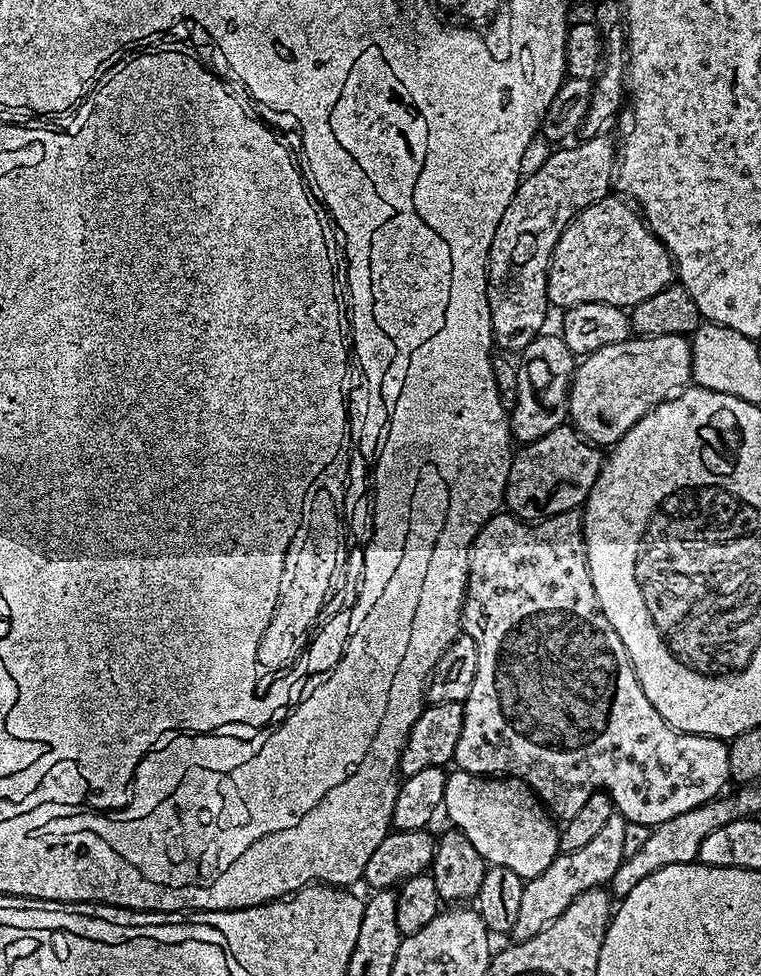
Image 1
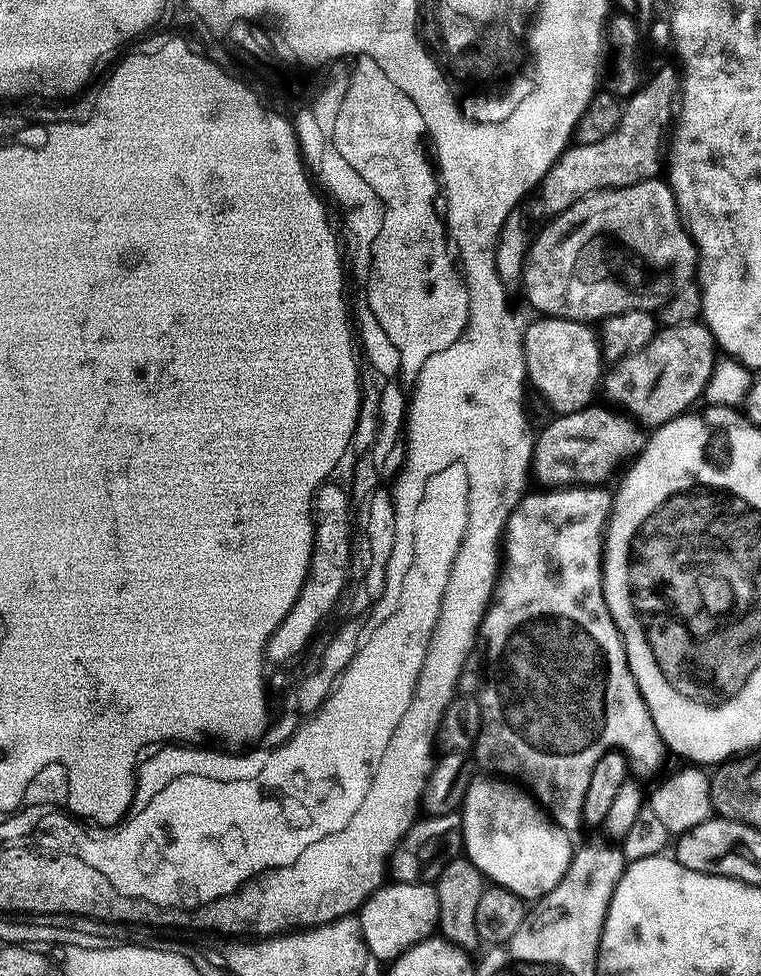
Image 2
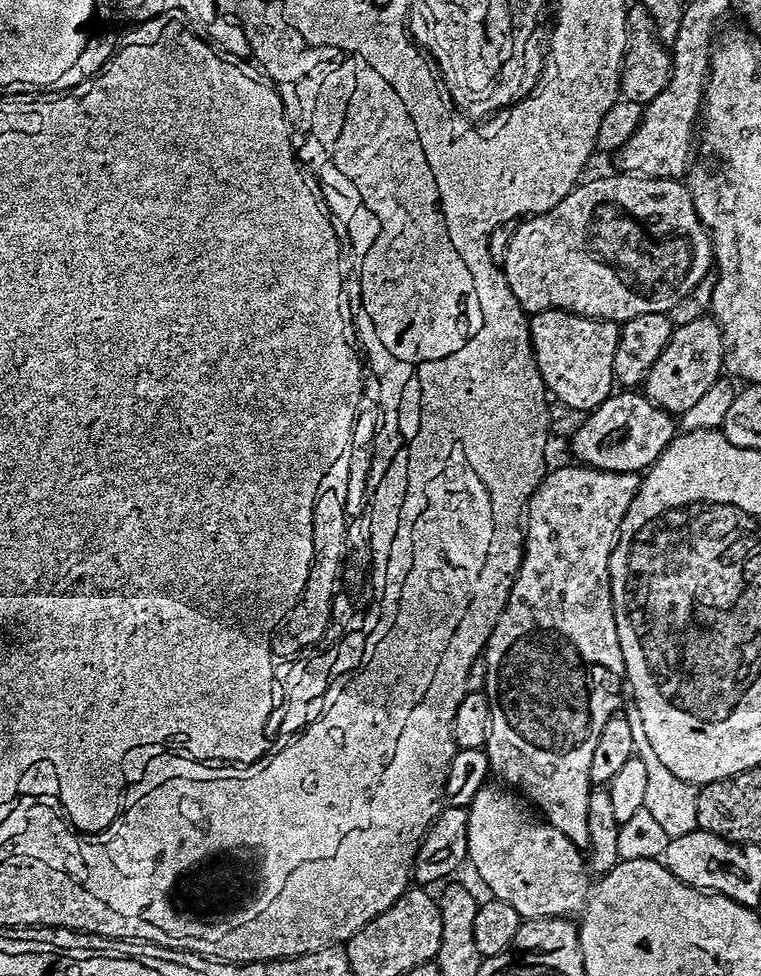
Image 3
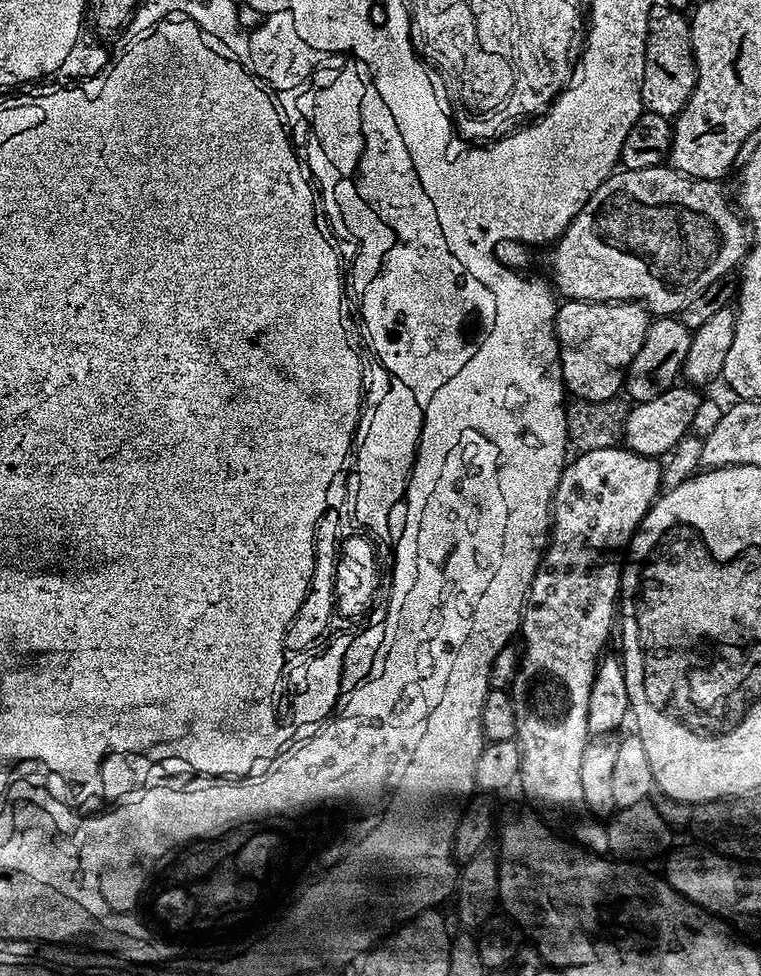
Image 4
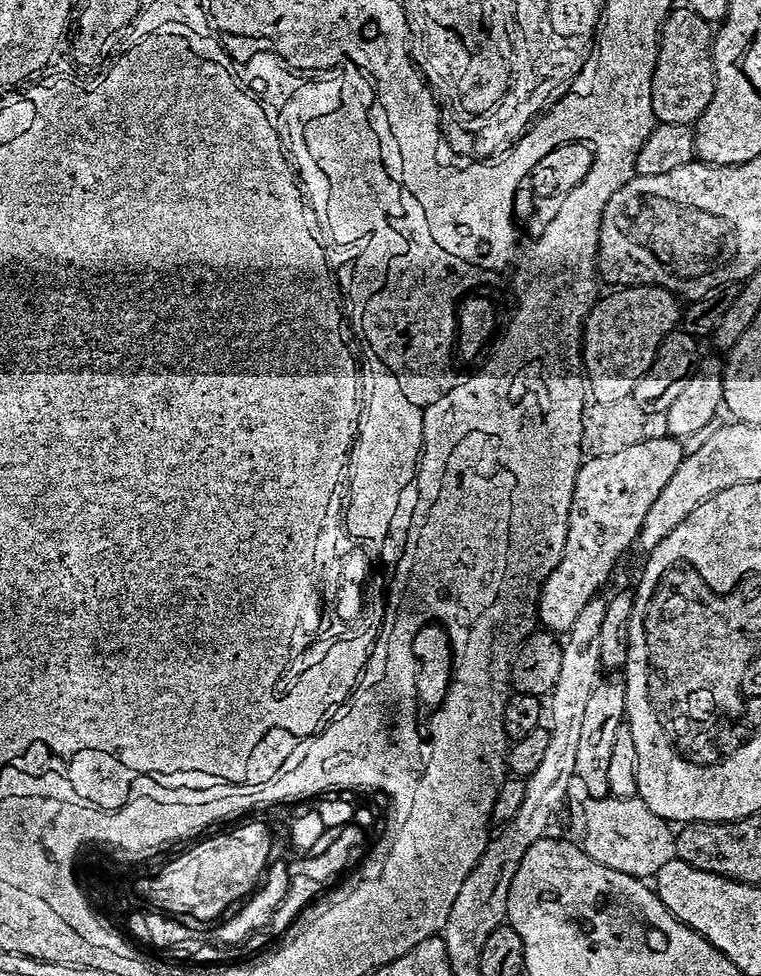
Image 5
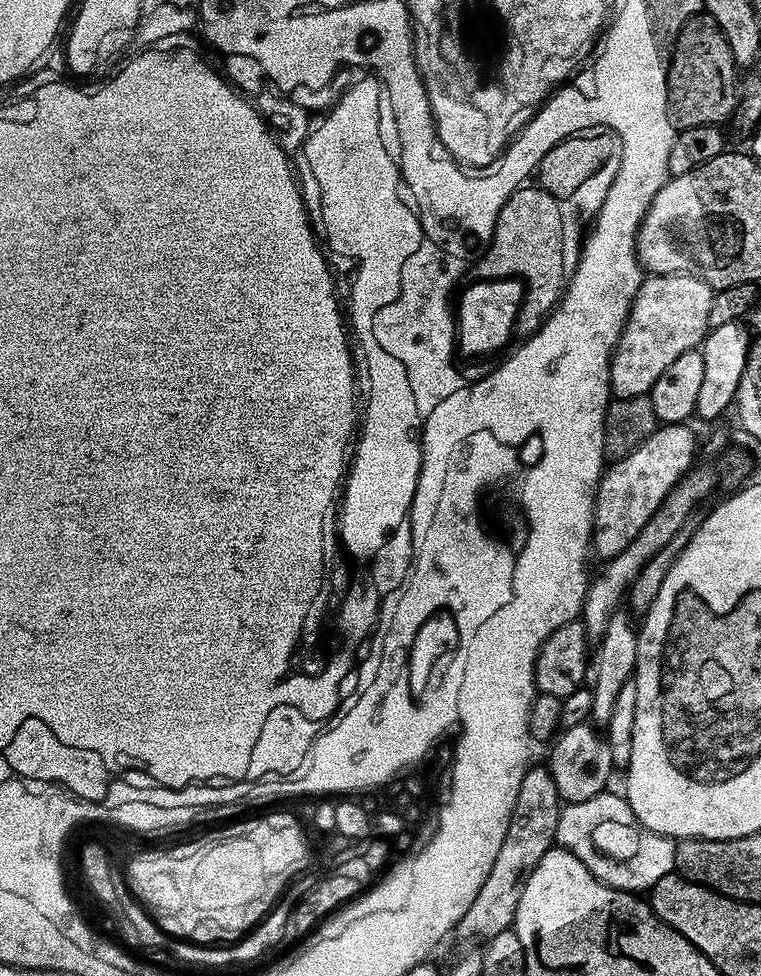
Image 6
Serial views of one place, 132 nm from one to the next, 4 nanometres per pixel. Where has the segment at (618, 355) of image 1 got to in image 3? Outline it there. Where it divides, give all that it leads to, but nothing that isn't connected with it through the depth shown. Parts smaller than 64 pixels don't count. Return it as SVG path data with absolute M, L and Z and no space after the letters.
M711 315L698 318L694 322L686 322L686 326L675 326L670 333L665 348L658 354L657 360L643 380L642 392L656 407L663 408L665 412L683 414L702 399L702 394L706 394L706 390L710 390L716 380L721 379L724 368L724 335L719 322Z

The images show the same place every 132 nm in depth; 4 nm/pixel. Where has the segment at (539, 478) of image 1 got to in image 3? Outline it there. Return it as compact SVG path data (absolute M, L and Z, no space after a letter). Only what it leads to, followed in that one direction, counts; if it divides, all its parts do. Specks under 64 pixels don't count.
M624 390L619 394L608 396L597 408L585 415L584 421L570 437L572 443L573 461L589 468L606 470L607 472L635 472L643 473L652 467L652 464L666 450L666 446L672 441L674 429L672 429L673 417L663 408L656 407L647 396L637 394L631 396L631 391Z

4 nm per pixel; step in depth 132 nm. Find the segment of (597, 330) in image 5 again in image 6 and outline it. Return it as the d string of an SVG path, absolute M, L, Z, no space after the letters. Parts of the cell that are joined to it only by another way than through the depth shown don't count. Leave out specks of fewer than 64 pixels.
M686 274L649 275L642 282L626 326L612 354L610 382L615 399L647 396L662 374L682 354L703 345L710 329L710 308L714 290L700 276Z

